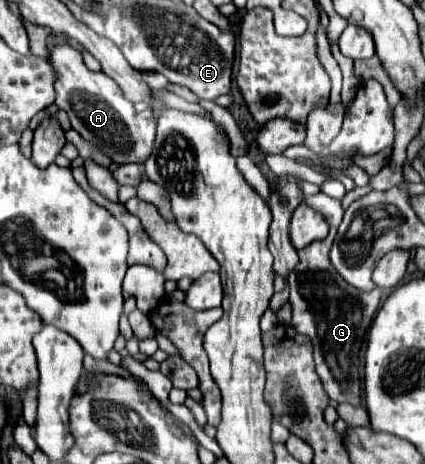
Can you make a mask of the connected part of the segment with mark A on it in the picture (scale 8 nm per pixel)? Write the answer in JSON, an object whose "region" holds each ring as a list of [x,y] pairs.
{"region":[[[52,34],[48,62],[56,74],[54,88],[56,100],[54,108],[66,110],[72,128],[88,142],[98,146],[112,162],[144,162],[150,156],[156,136],[156,118],[150,110],[134,110],[134,104],[128,102],[120,88],[104,72],[92,72],[86,68],[82,54],[68,44],[66,34]]]}

